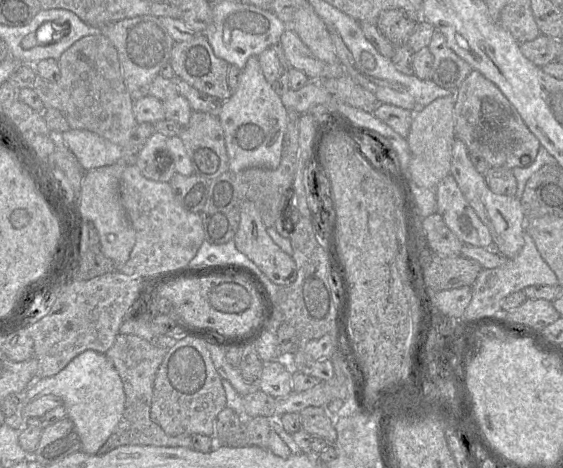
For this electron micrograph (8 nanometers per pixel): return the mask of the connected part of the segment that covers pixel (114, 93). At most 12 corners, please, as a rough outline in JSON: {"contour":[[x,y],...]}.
{"contour":[[99,31],[38,76],[70,129],[124,147],[138,123],[116,48]]}

